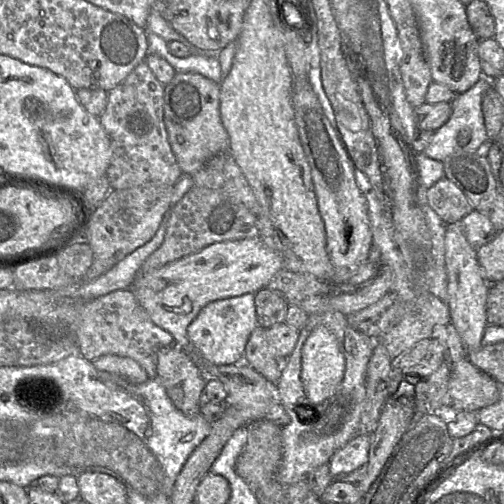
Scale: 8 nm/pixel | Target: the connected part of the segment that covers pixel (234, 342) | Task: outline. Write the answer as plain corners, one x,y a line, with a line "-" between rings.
246,293
207,304
189,324
187,336
191,345
211,363
233,365
243,360
248,339
257,326
255,294

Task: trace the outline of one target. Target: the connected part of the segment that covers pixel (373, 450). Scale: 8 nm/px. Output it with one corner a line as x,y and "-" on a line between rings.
390,396
386,401
376,430
370,434
368,463
362,477
355,482
364,496
379,475
396,442
409,429
414,416
414,401

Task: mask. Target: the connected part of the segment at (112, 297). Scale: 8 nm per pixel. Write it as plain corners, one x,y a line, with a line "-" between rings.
131,289
118,290
106,295
85,301
76,328
76,342
79,355
93,361
104,355
118,355
135,360
143,367
149,378
157,378
157,354
163,348
175,346
175,339
166,330
152,322
147,312
141,307

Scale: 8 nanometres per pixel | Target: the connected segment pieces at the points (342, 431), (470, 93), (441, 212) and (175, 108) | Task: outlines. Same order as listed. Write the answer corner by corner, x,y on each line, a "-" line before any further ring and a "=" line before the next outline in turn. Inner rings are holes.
341,312
309,315
294,350
286,360
281,360
283,369
276,385
277,401
289,416
289,423
282,427
283,454
276,475
280,483
293,484
306,479
312,470
328,464
333,454
358,434
365,399
365,372
375,345
375,339
352,328
-
317,325
325,326
336,337
345,358
344,376
339,387
319,404
308,399
301,380
303,347
=
482,76
469,90
456,94
451,102
450,118
434,131
430,143
422,152
428,157
442,162
448,156
458,152
485,150
489,140
482,112
482,98
490,87
493,87
493,81
=
446,176
429,187
425,196
430,207
445,223
460,221
474,210
462,190
=
196,72
176,73
164,89
164,123
179,167
192,175
215,155
229,150
229,135
220,117
220,84

